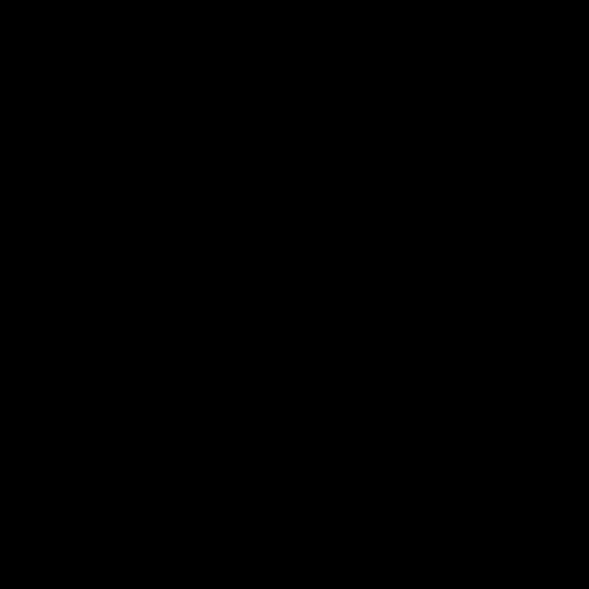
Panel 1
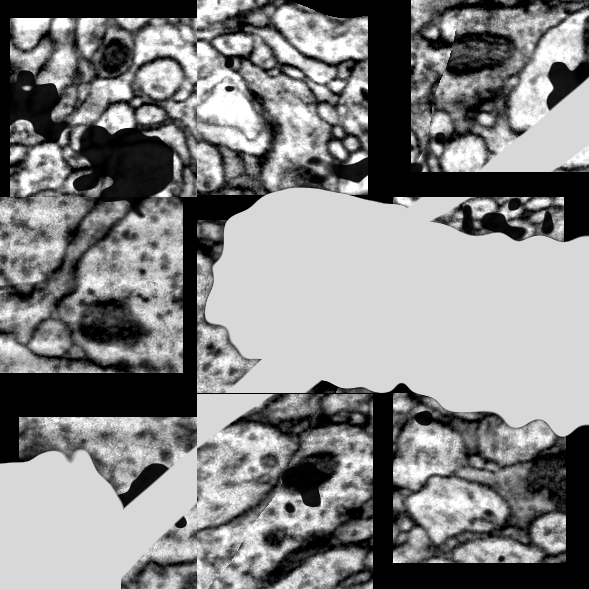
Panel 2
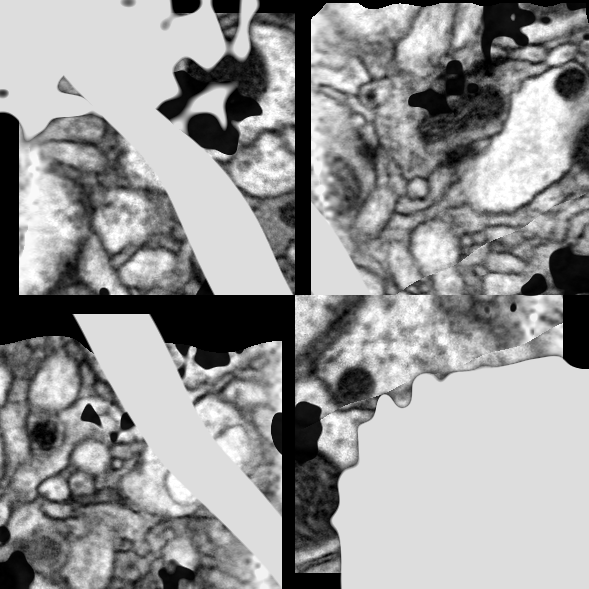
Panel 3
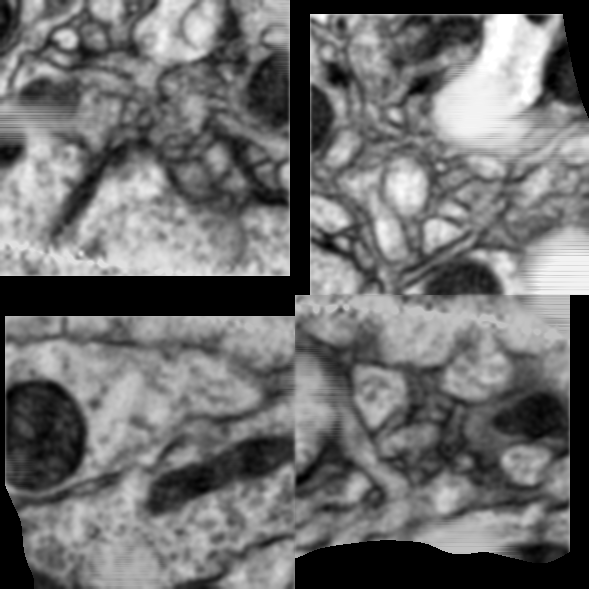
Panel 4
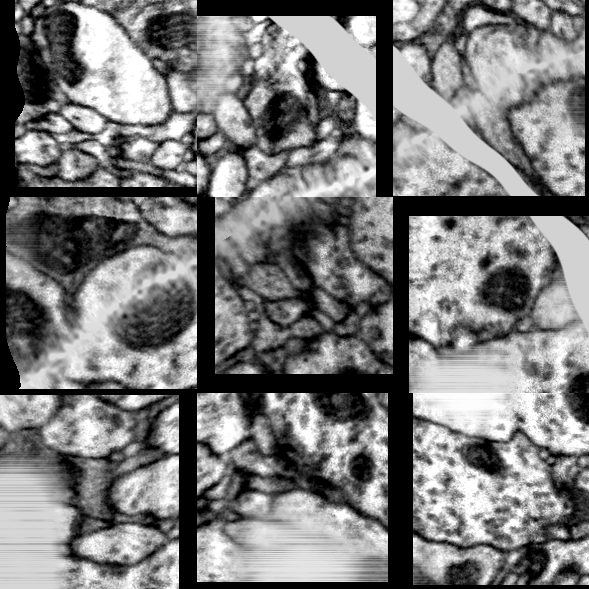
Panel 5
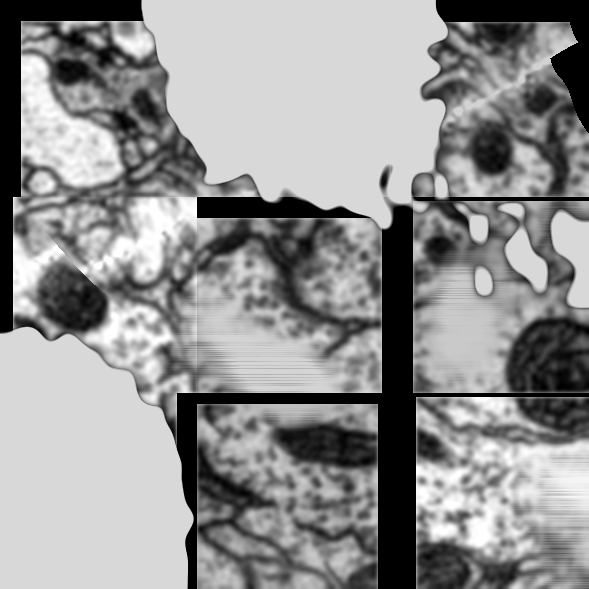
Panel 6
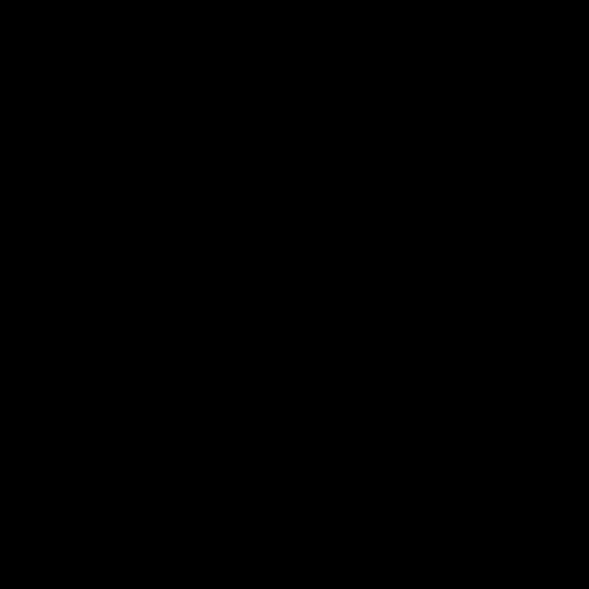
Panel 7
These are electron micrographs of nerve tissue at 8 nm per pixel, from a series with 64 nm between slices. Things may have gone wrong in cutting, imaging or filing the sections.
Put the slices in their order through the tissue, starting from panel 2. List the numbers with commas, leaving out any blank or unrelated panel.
2, 5, 3, 4, 6

